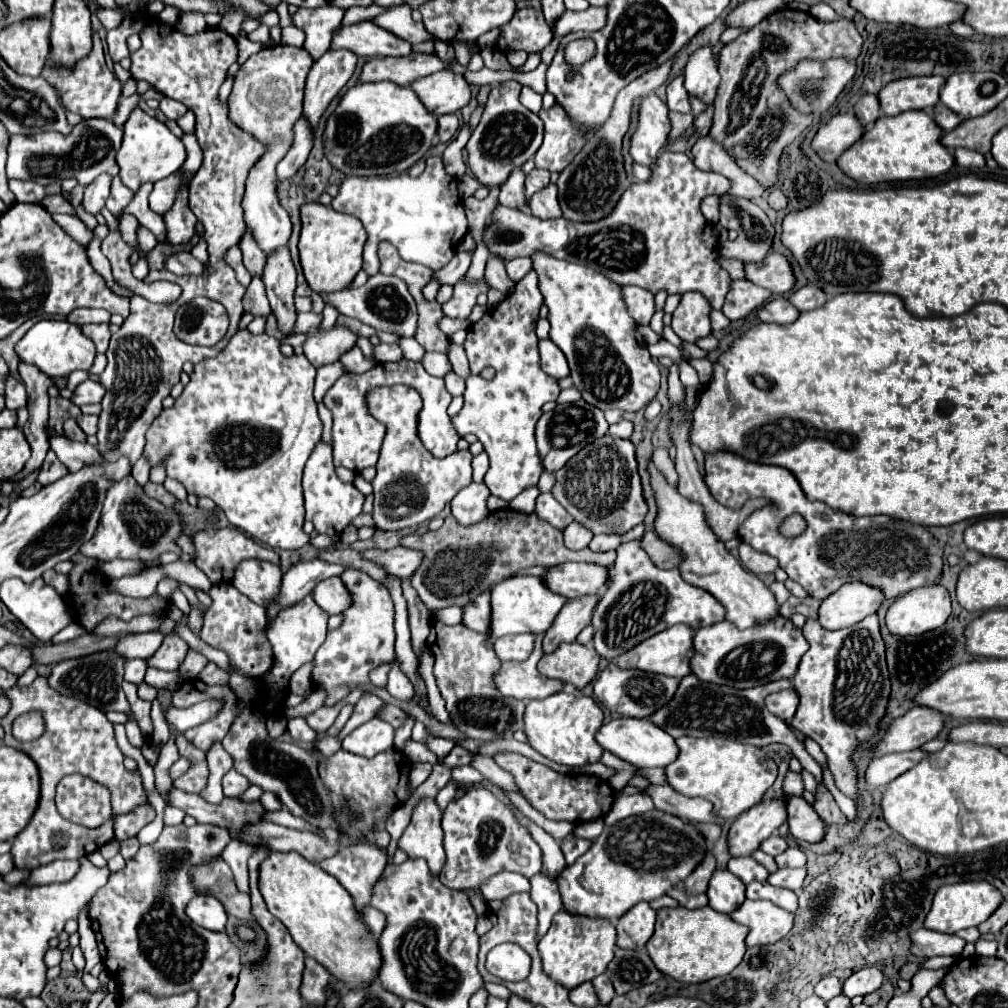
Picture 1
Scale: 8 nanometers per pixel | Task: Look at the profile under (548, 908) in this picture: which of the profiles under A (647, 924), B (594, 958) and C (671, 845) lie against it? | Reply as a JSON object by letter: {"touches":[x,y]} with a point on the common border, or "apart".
{"A":"apart","B":{"touches":[549,925]},"C":{"touches":[559,893]}}

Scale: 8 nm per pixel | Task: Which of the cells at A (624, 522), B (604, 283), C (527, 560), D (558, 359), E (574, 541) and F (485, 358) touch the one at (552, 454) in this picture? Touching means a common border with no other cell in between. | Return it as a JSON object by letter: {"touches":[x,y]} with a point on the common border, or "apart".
{"A":{"touches":[580,450]},"B":{"touches":[592,404]},"C":"apart","D":"apart","E":"apart","F":{"touches":[535,440]}}

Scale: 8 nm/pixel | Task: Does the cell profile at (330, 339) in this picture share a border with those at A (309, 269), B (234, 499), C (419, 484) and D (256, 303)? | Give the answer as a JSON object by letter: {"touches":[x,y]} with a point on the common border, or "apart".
{"A":"apart","B":{"touches":[309,360]},"C":"apart","D":"apart"}

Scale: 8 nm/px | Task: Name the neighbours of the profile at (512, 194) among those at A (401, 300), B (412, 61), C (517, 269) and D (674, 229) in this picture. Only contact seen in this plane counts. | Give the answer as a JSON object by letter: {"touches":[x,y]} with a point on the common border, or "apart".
{"A":"apart","B":"apart","C":"apart","D":{"touches":[510,207]}}

